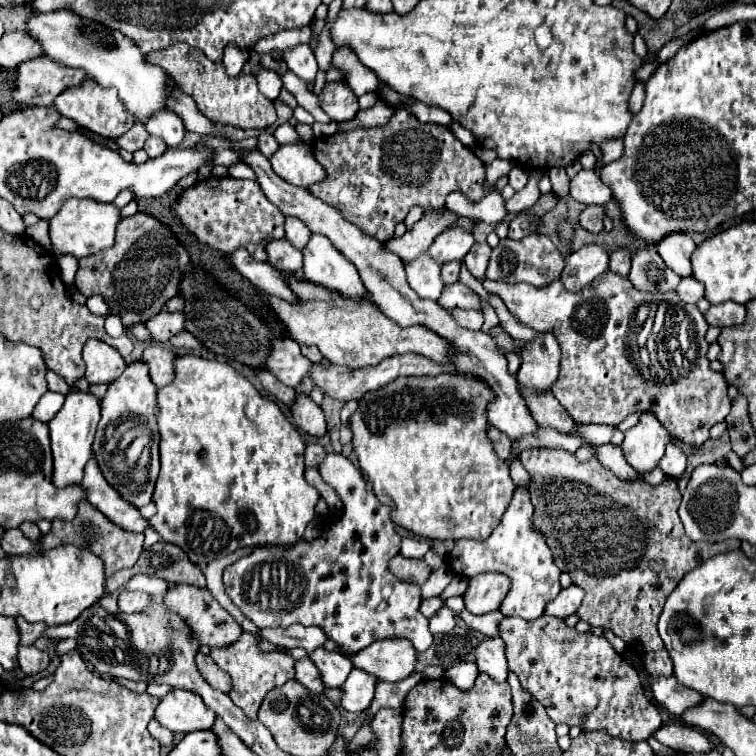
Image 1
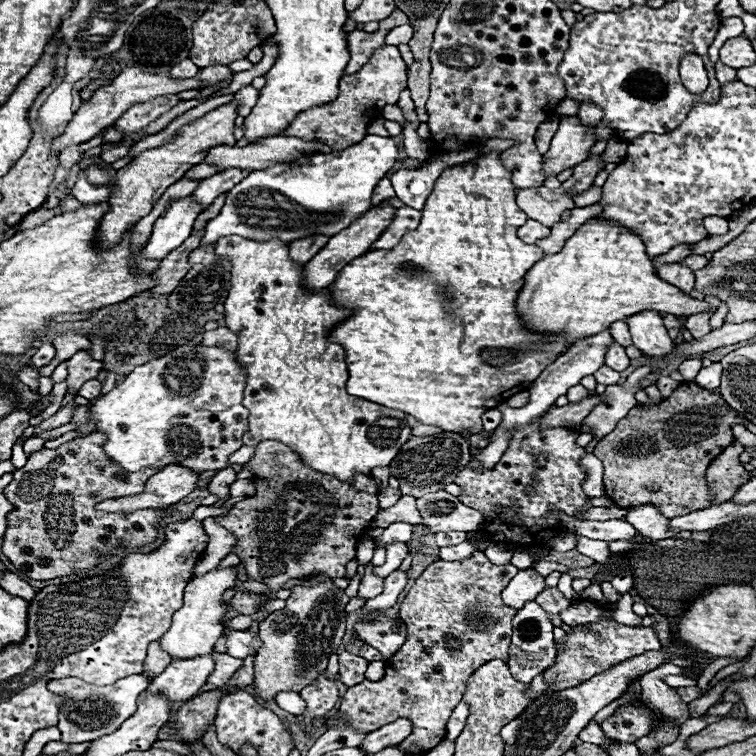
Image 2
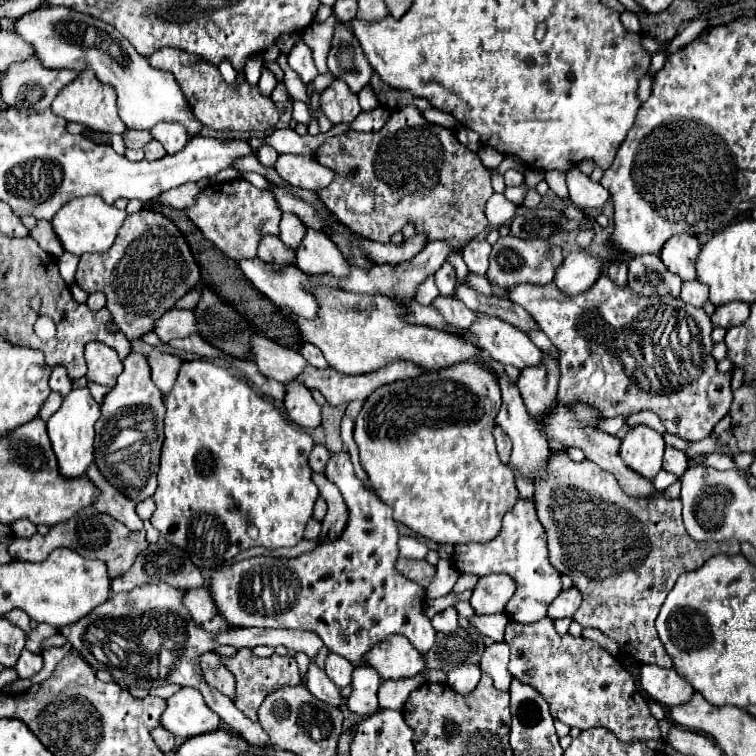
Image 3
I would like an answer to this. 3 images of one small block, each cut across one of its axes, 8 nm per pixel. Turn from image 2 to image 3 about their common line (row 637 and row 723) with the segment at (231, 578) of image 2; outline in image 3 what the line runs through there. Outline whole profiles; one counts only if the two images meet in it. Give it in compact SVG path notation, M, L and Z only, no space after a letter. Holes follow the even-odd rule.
M182 688L166 704L162 726L174 736L192 738L220 728L220 718L204 704L196 688Z

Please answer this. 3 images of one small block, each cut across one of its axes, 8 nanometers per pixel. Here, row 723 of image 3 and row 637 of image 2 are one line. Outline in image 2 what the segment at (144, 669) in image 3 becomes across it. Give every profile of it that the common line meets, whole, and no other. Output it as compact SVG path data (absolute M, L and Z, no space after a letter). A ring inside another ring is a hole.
M230 630L226 634L226 654L244 660L248 654L256 654L256 650L262 646L260 638L250 632Z

